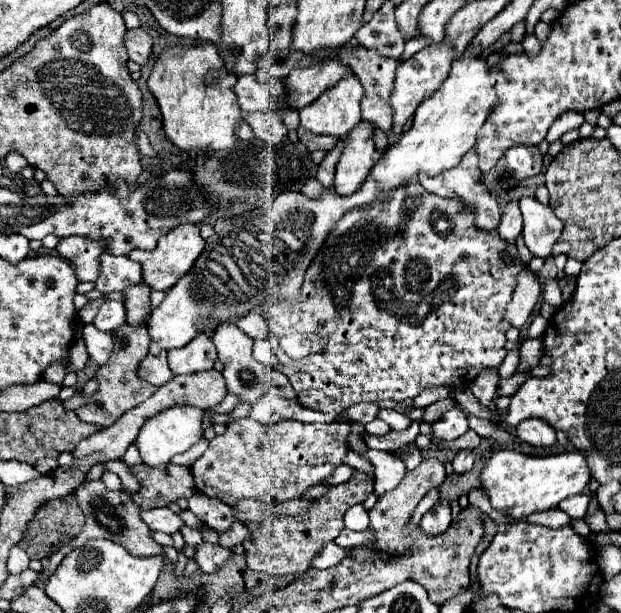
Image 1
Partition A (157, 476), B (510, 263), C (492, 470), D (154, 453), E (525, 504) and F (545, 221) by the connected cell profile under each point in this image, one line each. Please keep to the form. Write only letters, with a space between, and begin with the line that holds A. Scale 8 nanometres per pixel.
A
B
C E
D
F

